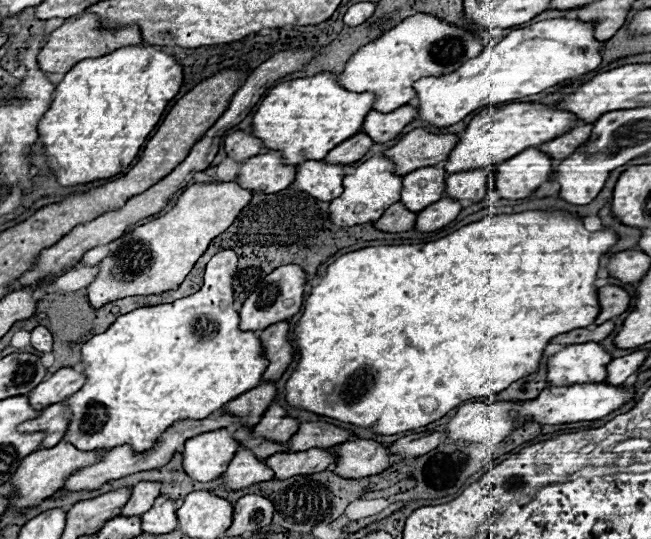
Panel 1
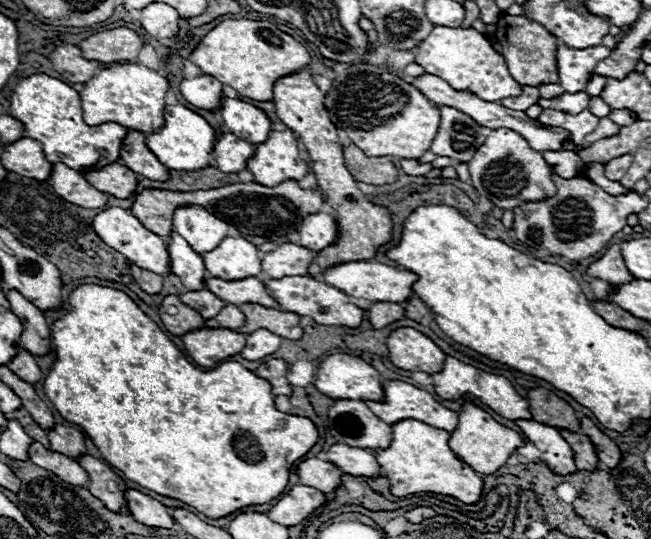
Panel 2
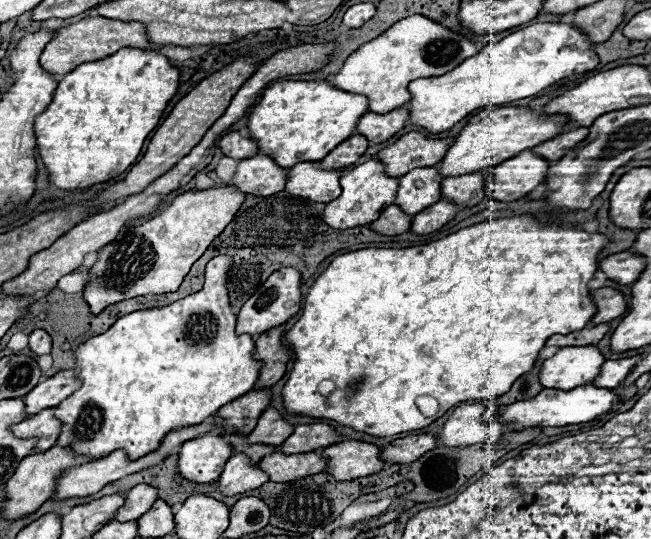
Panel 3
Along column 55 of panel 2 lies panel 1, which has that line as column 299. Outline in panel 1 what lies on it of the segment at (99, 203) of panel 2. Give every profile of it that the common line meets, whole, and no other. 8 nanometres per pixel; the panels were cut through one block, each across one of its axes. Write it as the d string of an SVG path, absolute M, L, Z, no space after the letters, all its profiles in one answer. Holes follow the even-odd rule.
M306 160L296 166L296 180L292 186L296 190L308 192L318 200L334 200L344 190L342 180L348 174L350 166L342 164L324 164L320 160Z

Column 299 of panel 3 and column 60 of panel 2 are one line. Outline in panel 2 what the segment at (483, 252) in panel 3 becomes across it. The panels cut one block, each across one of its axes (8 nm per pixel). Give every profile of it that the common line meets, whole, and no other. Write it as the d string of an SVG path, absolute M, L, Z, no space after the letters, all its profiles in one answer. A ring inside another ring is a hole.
M84 284L78 286L76 290L70 292L70 310L64 314L64 318L56 320L52 324L52 336L54 336L54 348L56 348L56 362L50 370L50 374L44 378L44 392L46 398L54 404L54 408L60 412L60 416L72 424L78 424L84 434L96 444L96 448L102 452L102 460L108 462L110 466L118 468L124 472L124 476L148 490L154 490L162 496L182 500L184 504L196 508L208 518L224 518L244 506L256 506L256 504L266 504L278 496L282 496L288 488L288 476L290 470L304 460L304 456L312 450L312 446L320 440L318 426L304 416L294 416L276 410L274 406L274 394L272 386L268 380L256 376L248 368L244 368L240 362L222 362L214 370L198 370L194 368L186 356L180 352L180 348L160 330L158 324L154 324L140 308L136 302L130 300L120 290L112 288L102 288L96 284Z

